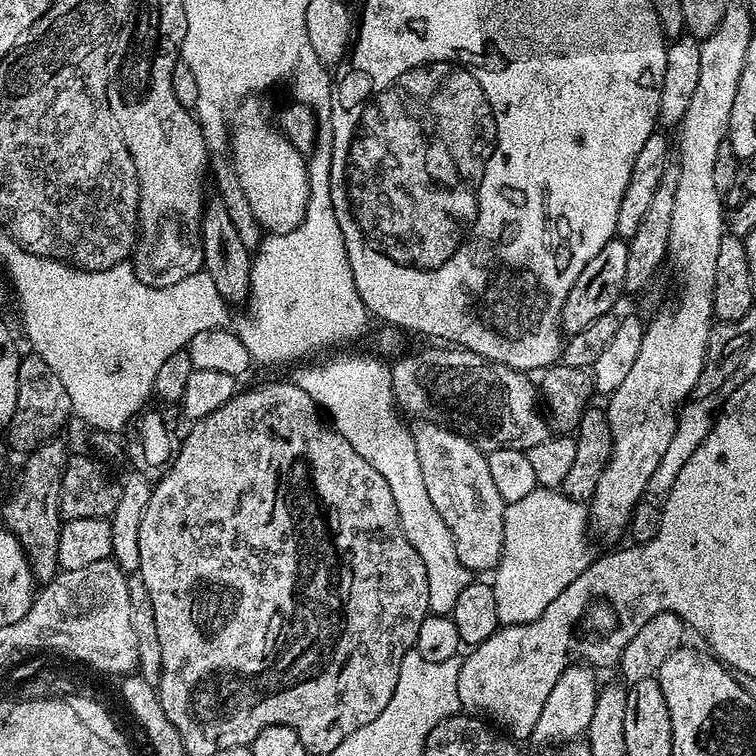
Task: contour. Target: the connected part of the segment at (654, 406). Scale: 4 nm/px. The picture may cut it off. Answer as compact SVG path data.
M743 2L729 3L726 14L722 14L722 22L718 22L718 30L714 30L714 34L710 34L700 46L702 54L702 67L700 77L698 77L698 86L694 89L694 98L690 98L690 106L684 115L683 124L679 125L678 133L680 132L680 157L678 163L680 165L680 173L678 174L678 186L674 194L674 210L670 218L670 238L668 239L668 254L667 259L672 260L672 268L676 271L676 301L673 304L668 304L661 310L660 314L653 318L652 322L648 322L644 329L644 337L642 338L642 350L638 350L638 359L634 361L634 366L630 366L630 372L625 376L619 377L618 385L612 392L612 397L608 400L608 408L606 407L606 415L610 422L610 430L612 431L612 457L610 462L606 464L606 470L602 472L602 478L598 480L598 490L594 490L592 499L587 505L588 522L590 532L593 537L596 536L600 540L605 540L606 543L612 544L624 531L628 528L628 523L632 520L632 511L636 508L636 503L640 500L640 495L652 484L652 475L658 470L658 466L662 462L662 454L666 454L666 449L670 447L670 438L674 438L676 433L676 422L680 415L682 405L693 395L692 387L697 387L700 384L700 375L704 369L704 362L708 358L708 339L710 338L710 330L714 323L714 313L712 303L714 302L714 270L718 266L718 250L722 246L722 238L726 235L726 204L722 201L722 194L718 190L718 186L714 186L714 158L718 154L718 146L726 143L728 135L728 127L730 126L730 109L734 107L734 94L738 94L738 78L742 78L742 70L746 66L746 50L750 50L750 38L754 34L754 18L748 13L748 7Z

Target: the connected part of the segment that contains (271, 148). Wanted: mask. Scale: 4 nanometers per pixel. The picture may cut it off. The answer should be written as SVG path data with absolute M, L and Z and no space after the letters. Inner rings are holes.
M249 98L239 105L230 116L230 159L236 166L238 182L242 182L242 190L246 190L246 198L250 202L250 210L254 210L254 218L261 229L272 234L292 232L304 220L308 206L308 160L305 153L300 152L289 142L284 133L270 117L264 113L259 99Z

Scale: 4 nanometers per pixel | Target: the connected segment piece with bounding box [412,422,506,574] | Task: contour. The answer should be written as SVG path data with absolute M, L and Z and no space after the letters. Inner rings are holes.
M420 422L415 425L412 437L416 443L418 450L418 466L422 466L422 479L426 481L426 491L430 493L430 502L434 502L434 510L438 510L438 514L442 514L442 522L446 522L446 526L452 531L452 537L456 539L456 549L458 550L458 558L468 567L469 573L484 572L495 569L500 562L500 555L504 553L504 509L506 507L502 494L498 494L498 486L494 486L494 474L490 474L490 466L488 465L488 457L481 449L466 436L452 431L451 428L439 422Z

